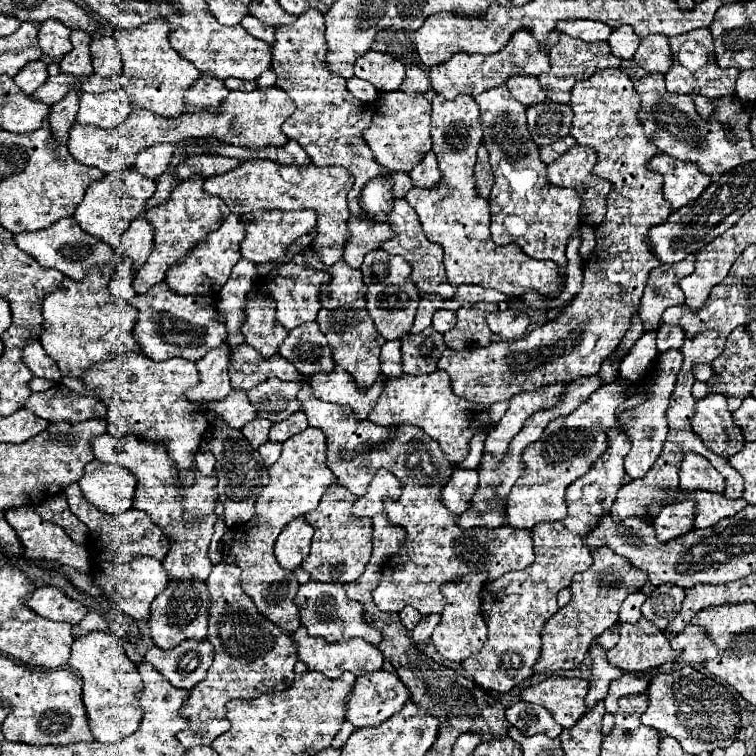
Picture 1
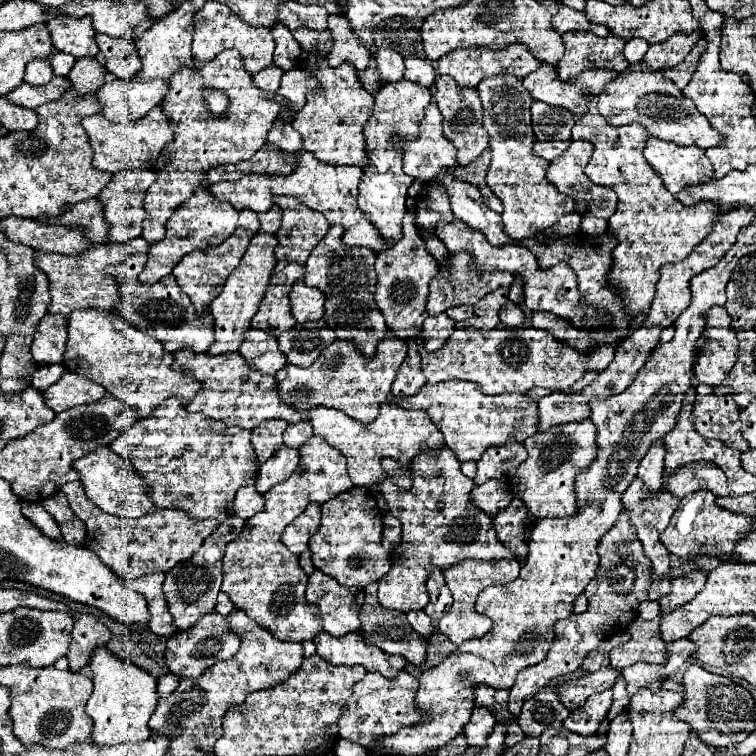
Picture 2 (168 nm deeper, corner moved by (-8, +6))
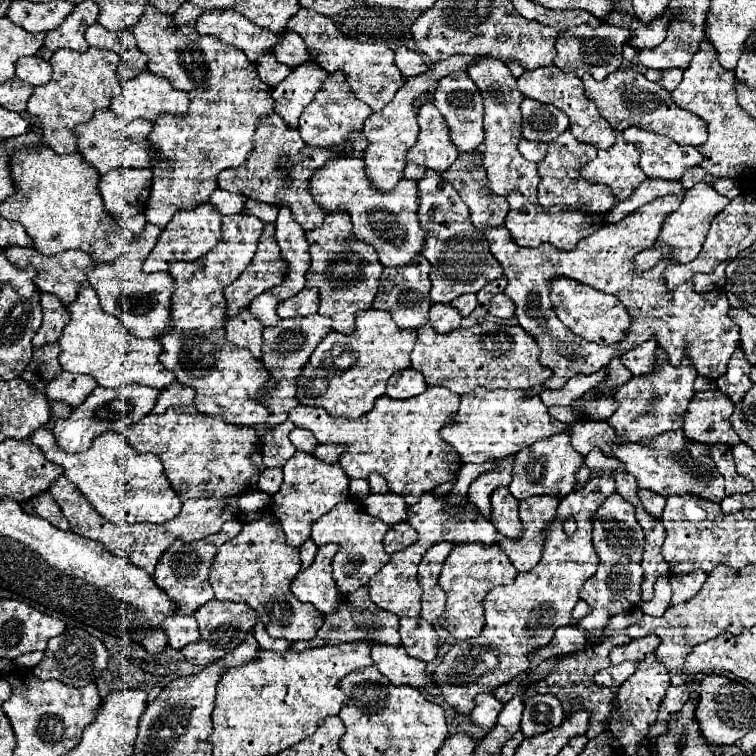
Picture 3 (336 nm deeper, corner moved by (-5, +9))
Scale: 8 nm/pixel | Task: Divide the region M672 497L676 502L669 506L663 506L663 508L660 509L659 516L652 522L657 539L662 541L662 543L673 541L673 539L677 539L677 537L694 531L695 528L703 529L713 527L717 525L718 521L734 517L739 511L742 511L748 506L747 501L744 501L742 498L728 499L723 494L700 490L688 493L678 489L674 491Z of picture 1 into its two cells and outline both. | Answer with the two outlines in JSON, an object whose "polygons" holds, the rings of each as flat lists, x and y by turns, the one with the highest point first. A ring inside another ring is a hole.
{"polygons":[[[678,489,673,493,673,499,682,500,692,498,696,500,696,517,694,524,696,528,703,529,717,525,718,521,734,517,739,511,748,506,744,499,728,499,723,494,710,493,696,490,688,493]],[[692,498,676,500,672,505,663,506,659,516,652,522,657,539,662,543,667,543,694,531,695,517,696,500]]]}

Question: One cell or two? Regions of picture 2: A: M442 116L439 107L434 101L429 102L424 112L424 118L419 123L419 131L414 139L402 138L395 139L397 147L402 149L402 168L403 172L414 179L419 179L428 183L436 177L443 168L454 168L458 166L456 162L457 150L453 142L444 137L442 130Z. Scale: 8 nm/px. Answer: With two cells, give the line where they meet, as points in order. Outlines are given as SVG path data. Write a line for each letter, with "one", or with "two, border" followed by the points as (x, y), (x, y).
A: one

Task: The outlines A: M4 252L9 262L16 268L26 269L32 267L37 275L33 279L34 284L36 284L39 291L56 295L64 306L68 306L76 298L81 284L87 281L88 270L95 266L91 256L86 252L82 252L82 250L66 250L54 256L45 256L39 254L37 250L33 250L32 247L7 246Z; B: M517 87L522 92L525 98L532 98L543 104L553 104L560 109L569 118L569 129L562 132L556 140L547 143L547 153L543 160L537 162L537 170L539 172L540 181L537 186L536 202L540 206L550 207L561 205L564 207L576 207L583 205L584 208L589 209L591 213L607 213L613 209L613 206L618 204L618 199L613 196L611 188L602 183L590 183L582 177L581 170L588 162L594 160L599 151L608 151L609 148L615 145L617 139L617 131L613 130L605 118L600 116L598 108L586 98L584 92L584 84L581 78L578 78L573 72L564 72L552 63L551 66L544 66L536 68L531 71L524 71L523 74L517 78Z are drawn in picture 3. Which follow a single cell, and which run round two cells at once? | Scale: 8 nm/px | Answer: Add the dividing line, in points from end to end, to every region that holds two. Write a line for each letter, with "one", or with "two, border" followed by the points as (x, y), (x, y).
A: one
B: two, border (569, 128), (569, 131), (579, 141), (589, 143), (598, 151)

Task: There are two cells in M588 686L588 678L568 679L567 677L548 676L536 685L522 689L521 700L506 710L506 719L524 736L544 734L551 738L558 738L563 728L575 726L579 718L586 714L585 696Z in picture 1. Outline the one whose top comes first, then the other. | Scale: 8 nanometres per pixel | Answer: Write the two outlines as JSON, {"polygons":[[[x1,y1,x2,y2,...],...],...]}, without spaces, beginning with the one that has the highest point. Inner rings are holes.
{"polygons":[[[548,676,540,683,522,689,520,699,541,705,554,716,556,723,563,728,571,728,587,712,585,696,588,686,588,678]],[[519,700,506,710,506,719,524,736,544,734,558,738,563,727,555,722,554,716,541,705]]]}

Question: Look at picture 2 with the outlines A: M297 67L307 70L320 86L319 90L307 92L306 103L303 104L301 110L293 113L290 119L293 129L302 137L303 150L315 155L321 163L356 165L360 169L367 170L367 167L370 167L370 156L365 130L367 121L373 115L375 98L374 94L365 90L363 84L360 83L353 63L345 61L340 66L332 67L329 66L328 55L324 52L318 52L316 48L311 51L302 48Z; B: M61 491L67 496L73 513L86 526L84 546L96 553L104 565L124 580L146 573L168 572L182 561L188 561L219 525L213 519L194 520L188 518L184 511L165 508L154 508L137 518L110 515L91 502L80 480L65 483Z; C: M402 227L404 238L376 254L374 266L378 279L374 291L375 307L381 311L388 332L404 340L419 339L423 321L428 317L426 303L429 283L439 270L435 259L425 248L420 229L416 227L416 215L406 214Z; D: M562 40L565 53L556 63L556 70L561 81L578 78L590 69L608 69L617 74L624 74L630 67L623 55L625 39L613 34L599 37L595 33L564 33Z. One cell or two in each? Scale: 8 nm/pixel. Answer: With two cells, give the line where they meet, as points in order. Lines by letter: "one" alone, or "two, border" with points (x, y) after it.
A: one
B: one
C: one
D: one

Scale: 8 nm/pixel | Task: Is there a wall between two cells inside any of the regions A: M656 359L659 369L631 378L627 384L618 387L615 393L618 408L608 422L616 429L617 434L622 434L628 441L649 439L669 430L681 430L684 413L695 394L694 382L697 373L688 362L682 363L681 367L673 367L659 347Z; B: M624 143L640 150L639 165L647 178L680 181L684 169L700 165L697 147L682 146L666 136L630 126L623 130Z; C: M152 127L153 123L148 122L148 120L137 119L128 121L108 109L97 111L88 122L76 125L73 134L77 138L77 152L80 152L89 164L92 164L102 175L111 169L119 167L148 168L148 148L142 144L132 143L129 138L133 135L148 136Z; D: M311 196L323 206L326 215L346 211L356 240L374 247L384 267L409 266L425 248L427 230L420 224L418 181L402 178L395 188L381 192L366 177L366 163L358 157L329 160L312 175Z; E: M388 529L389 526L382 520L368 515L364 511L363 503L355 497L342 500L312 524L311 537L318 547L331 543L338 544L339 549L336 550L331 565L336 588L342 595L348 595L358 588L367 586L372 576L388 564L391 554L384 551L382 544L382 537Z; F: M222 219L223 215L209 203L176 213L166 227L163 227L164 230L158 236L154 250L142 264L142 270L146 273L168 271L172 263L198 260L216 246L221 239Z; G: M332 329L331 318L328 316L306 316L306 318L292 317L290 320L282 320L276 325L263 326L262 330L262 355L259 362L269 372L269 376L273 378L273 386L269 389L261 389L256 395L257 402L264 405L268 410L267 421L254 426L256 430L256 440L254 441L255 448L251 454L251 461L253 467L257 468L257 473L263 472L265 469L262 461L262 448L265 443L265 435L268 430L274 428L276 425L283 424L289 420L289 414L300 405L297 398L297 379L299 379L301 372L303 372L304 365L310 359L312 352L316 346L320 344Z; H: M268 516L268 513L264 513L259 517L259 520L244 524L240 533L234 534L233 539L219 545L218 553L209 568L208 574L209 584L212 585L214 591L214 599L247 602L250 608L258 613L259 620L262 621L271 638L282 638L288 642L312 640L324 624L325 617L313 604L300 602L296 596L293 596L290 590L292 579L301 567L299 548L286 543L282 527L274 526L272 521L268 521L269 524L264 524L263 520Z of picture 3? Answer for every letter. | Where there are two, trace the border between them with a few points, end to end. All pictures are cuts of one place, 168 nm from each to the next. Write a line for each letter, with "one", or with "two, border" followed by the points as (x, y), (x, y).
A: one
B: one
C: one
D: one
E: one
F: one
G: one
H: one

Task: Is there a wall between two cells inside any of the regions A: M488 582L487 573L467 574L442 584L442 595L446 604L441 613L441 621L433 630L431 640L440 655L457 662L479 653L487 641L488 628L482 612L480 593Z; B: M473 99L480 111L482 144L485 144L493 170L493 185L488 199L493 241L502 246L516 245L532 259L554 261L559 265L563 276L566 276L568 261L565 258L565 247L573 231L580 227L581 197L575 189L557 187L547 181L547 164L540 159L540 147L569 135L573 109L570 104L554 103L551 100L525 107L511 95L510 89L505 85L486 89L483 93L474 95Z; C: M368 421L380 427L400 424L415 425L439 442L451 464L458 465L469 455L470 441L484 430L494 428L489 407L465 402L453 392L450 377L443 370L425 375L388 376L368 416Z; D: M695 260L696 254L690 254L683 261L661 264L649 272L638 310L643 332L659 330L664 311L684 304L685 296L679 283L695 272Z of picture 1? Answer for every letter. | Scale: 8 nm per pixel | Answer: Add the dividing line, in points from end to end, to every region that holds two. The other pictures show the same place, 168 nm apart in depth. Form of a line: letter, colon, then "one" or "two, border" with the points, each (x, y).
A: one
B: two, border (527, 107), (525, 110), (525, 122), (528, 133), (539, 147)
C: one
D: one

